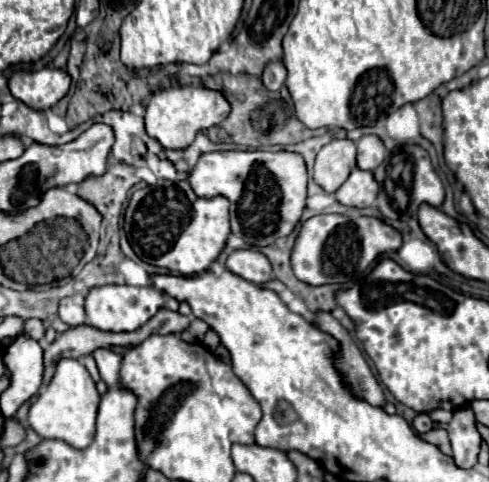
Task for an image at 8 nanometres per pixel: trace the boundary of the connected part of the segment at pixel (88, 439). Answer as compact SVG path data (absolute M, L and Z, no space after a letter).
M60 359L50 385L30 405L28 421L30 421L30 427L42 439L60 439L72 445L74 449L86 449L94 439L98 405L100 405L100 395L86 367L78 359Z

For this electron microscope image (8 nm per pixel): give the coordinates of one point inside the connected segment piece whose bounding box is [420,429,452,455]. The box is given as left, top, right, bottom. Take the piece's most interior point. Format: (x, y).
(439, 437)

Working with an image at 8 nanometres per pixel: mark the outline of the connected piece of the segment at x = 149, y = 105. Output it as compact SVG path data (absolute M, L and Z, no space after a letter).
M168 87L156 91L144 103L144 109L146 133L164 149L186 149L188 145L192 145L198 131L206 131L222 123L230 113L230 105L226 103L226 99L222 99L222 93L204 87Z

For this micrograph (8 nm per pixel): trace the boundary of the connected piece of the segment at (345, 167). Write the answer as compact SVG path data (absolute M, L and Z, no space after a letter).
M332 139L324 145L316 157L314 181L326 193L334 193L344 181L346 175L356 167L356 143L350 139Z

